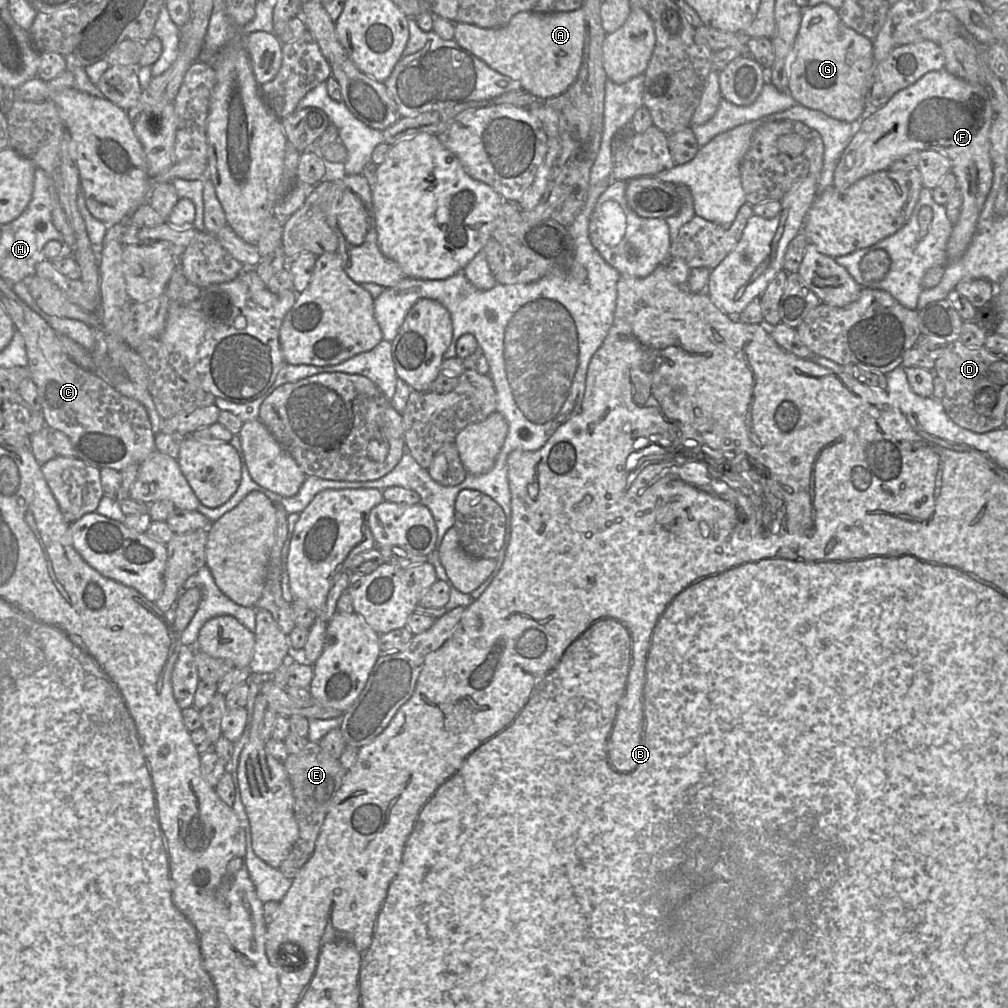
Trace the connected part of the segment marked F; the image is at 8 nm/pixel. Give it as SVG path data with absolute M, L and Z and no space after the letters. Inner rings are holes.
M945 69L925 74L911 86L897 92L884 106L860 120L860 128L842 153L833 172L831 185L844 189L872 173L888 169L889 166L908 154L935 151L951 161L951 173L956 178L956 188L962 196L960 215L953 224L946 246L947 263L959 262L976 231L980 213L993 181L993 163L990 156L990 131L996 117L991 97L979 84L964 81Z

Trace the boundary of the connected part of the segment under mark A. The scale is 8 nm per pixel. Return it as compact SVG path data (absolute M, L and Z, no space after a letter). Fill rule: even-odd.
M582 8L556 13L523 11L515 14L504 26L482 28L468 23L455 23L453 40L483 60L493 70L518 81L521 89L540 100L557 96L565 92L577 77L585 44L586 21Z

